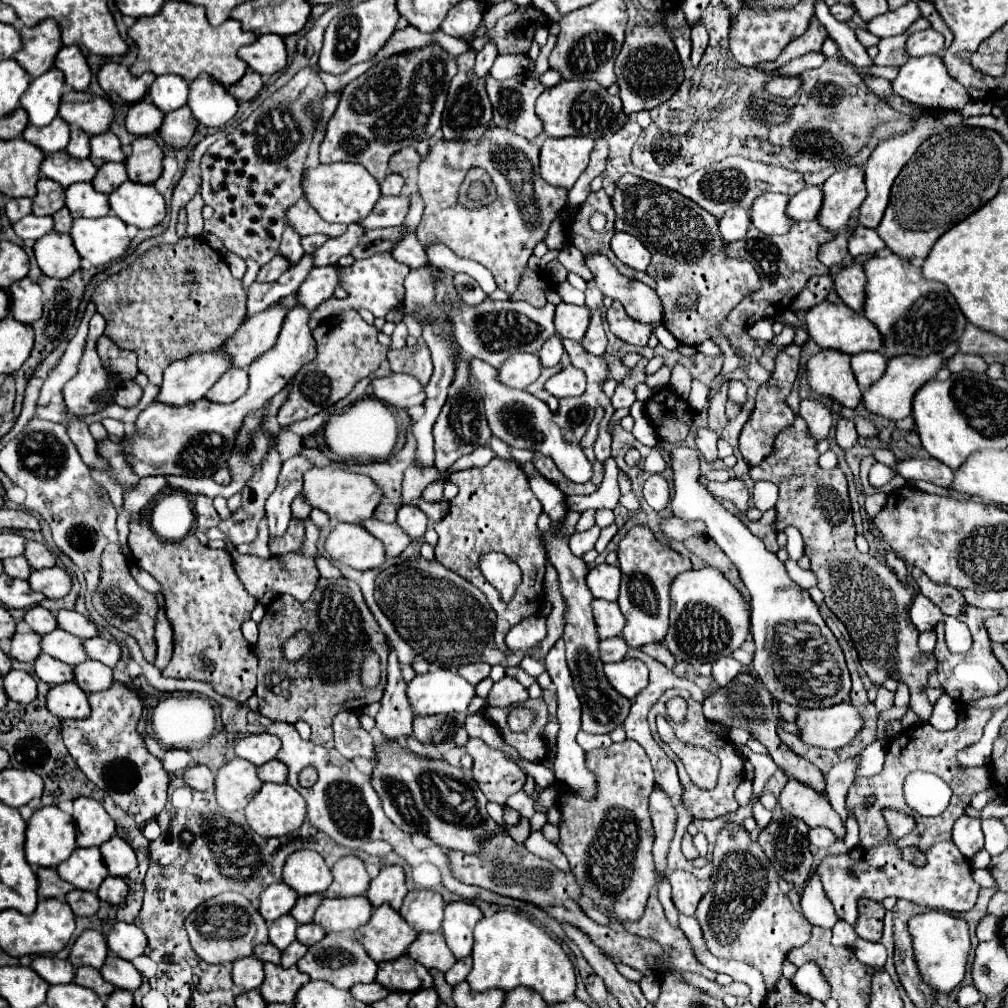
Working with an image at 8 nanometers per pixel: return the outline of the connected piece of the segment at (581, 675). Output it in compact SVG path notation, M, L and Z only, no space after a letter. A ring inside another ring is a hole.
M569 510L563 528L558 533L547 532L547 534L543 534L545 536L543 544L545 544L545 550L547 550L551 564L559 572L561 594L563 594L563 600L567 602L567 608L569 608L565 614L567 624L565 624L563 640L567 644L567 664L569 664L569 670L573 676L575 692L577 692L581 706L583 706L581 730L589 732L589 734L609 734L625 722L629 708L631 708L631 702L625 696L619 696L619 692L613 692L613 688L603 672L603 662L599 658L599 634L595 628L593 612L591 612L593 596L585 584L585 576L587 576L589 568L581 558L577 558L569 552L569 538L575 533L575 531L571 531L571 528L576 525L580 516L580 513Z

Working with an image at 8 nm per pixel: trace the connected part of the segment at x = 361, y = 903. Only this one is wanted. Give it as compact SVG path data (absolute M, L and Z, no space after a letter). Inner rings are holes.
M367 896L353 898L325 898L315 912L313 922L319 924L325 932L341 932L341 930L357 930L367 924L371 918L371 902Z

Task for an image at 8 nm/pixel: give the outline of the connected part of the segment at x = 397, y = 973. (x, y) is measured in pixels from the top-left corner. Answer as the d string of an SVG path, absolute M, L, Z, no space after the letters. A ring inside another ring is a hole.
M401 956L397 960L379 964L375 980L389 990L403 990L403 992L417 992L421 988L433 986L429 970L423 968L419 962L411 960L409 956Z

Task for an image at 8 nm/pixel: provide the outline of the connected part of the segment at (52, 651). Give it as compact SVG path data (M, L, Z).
M61 628L45 634L41 646L43 646L45 654L49 654L61 662L67 662L71 666L77 666L77 664L89 660L87 652L83 652L83 640L79 636L67 634Z

